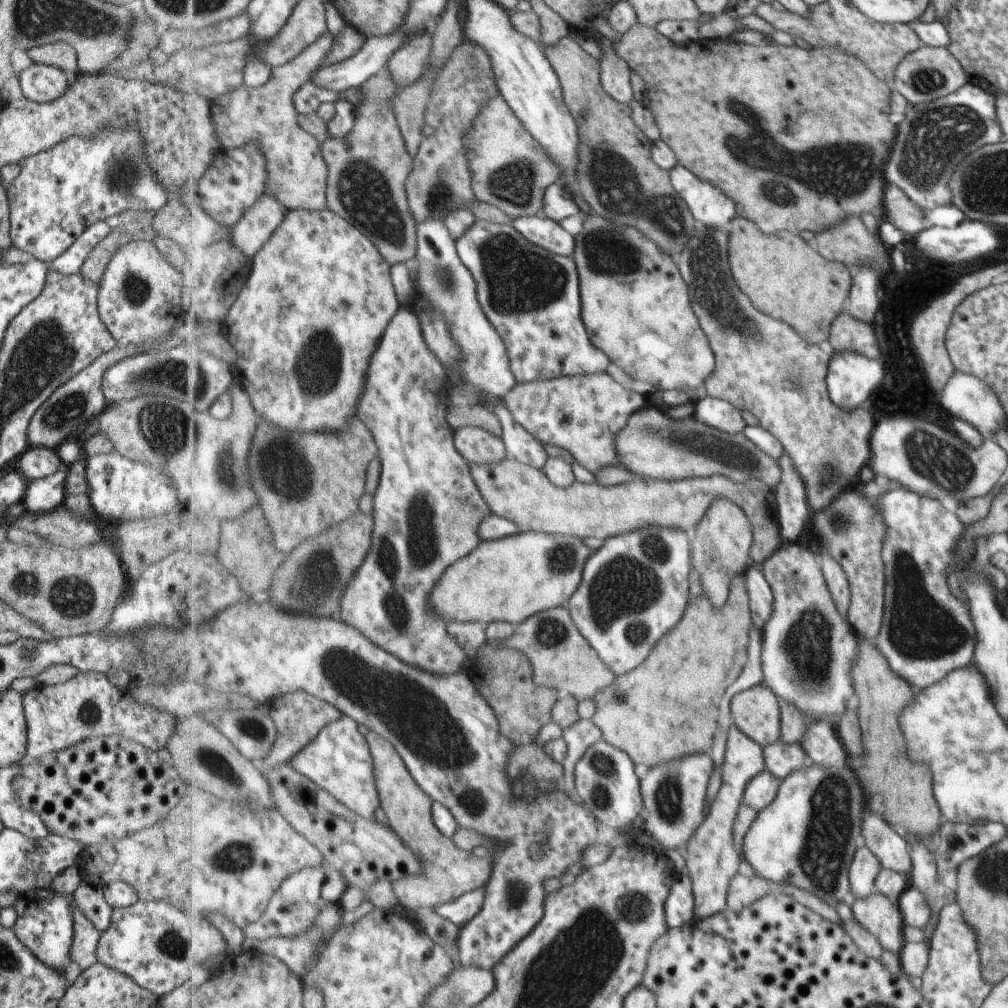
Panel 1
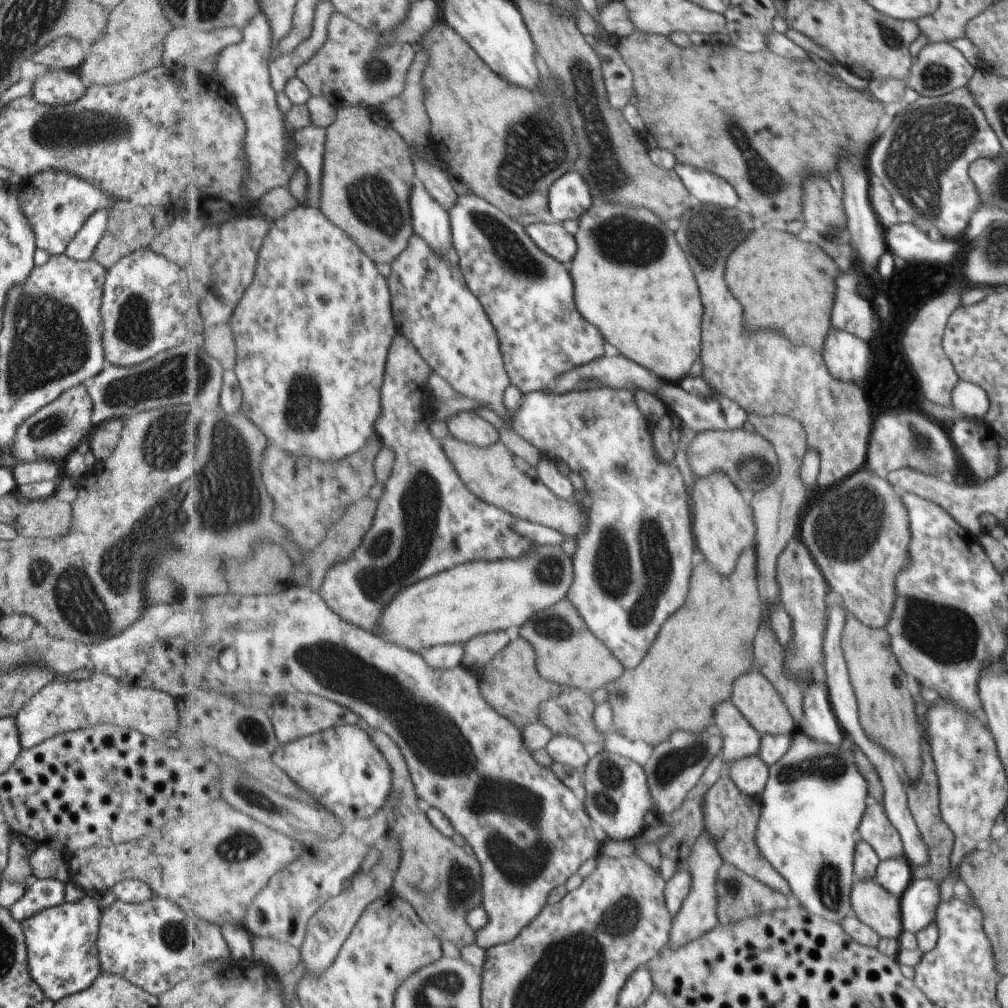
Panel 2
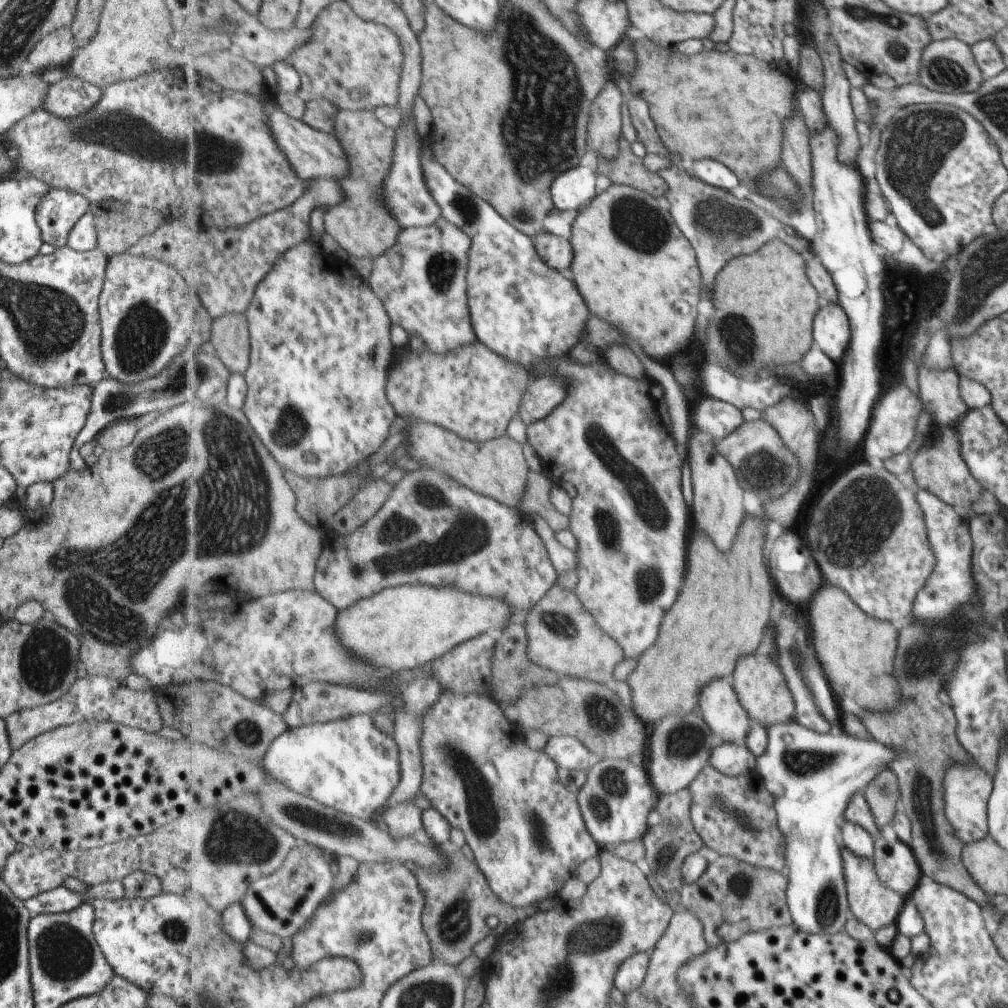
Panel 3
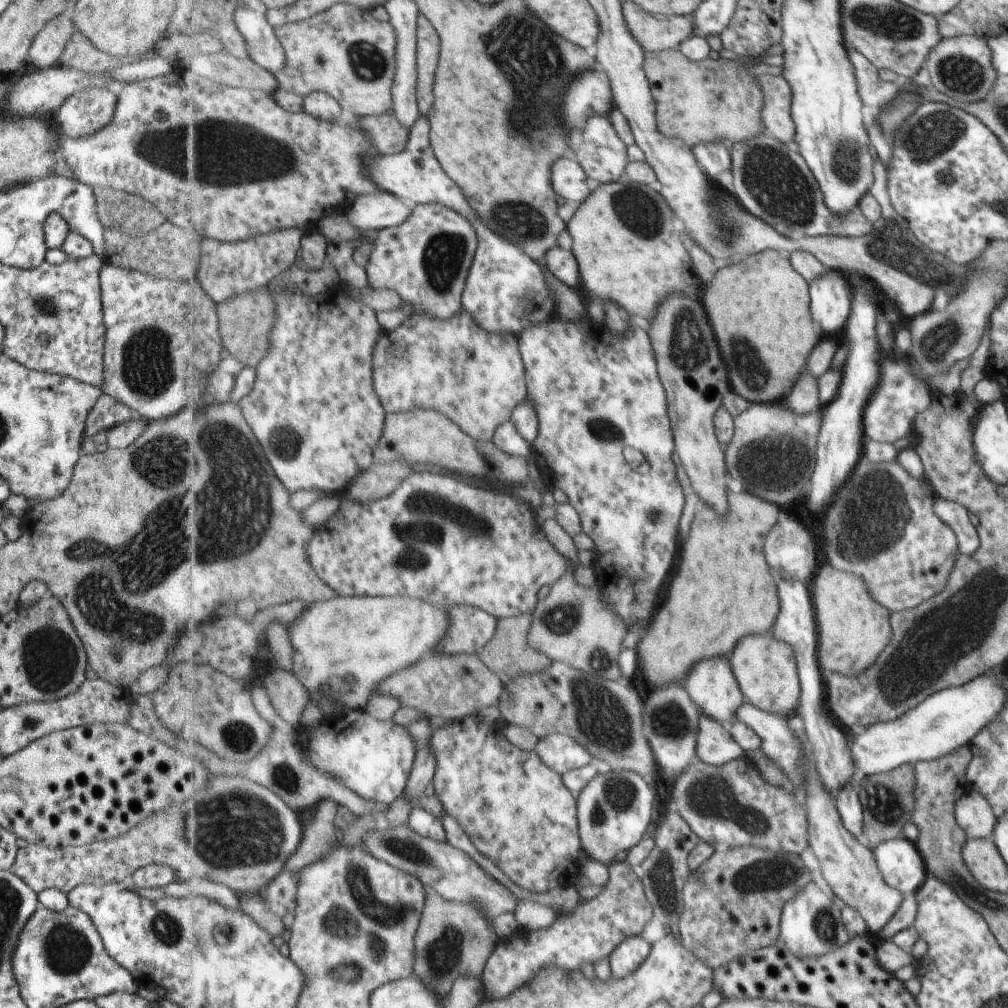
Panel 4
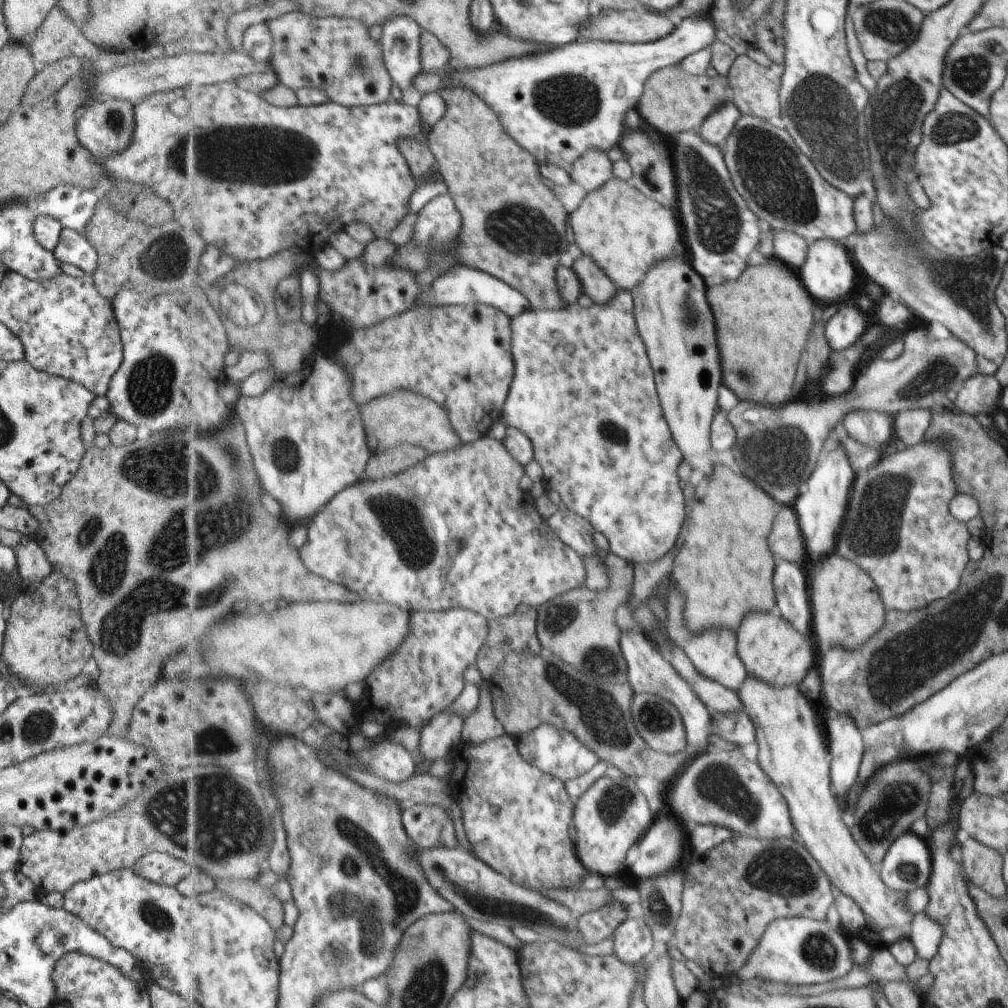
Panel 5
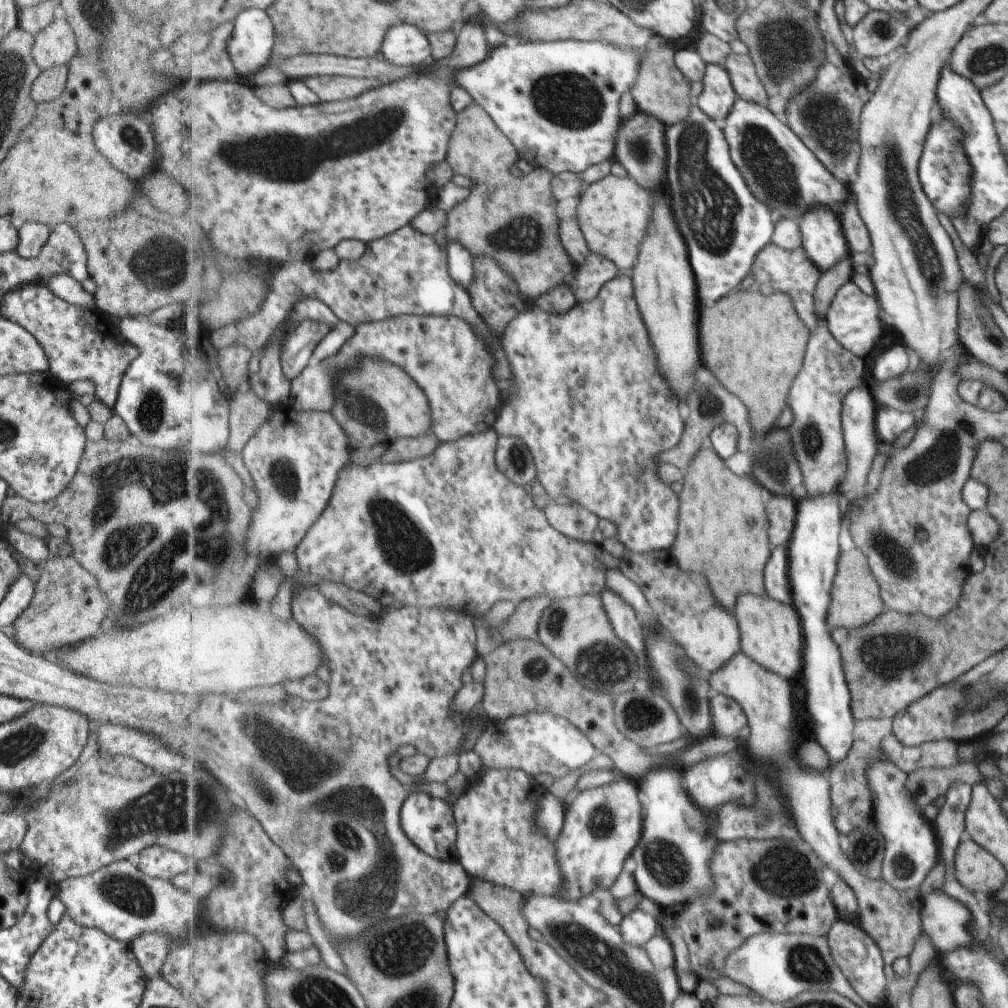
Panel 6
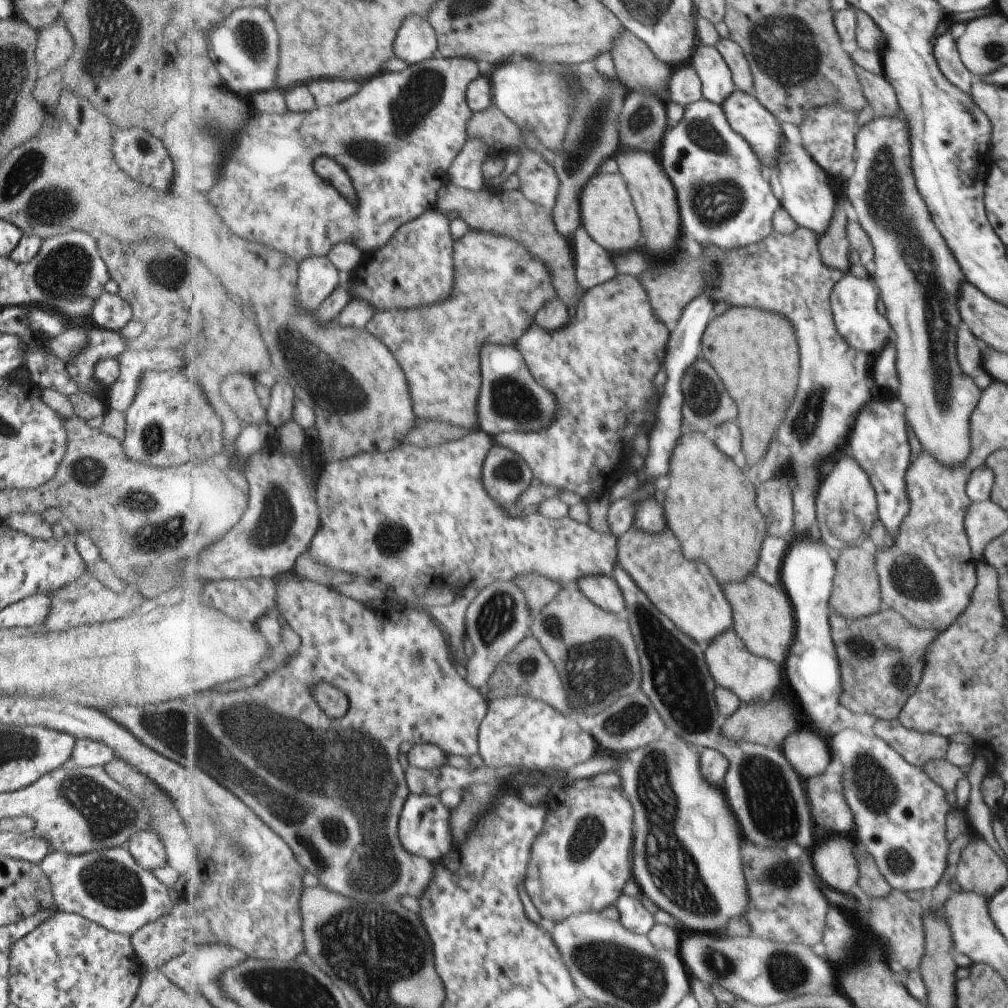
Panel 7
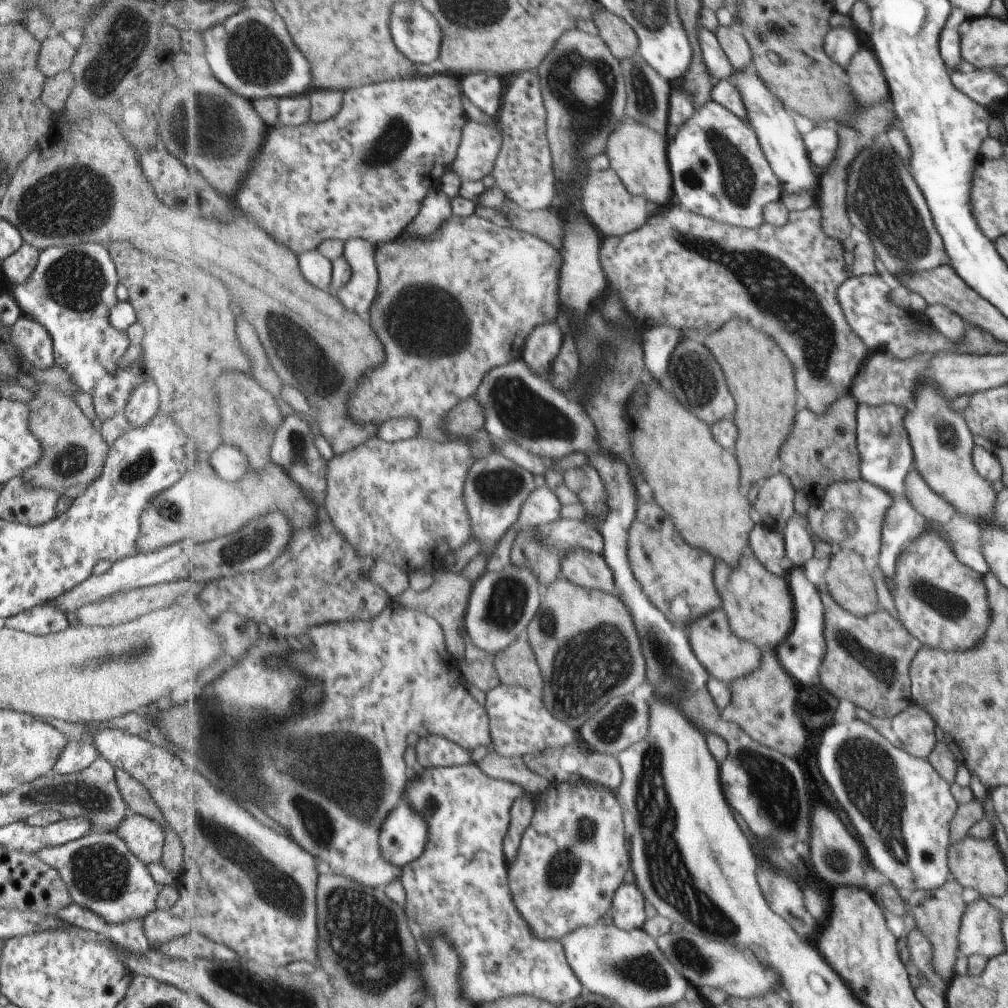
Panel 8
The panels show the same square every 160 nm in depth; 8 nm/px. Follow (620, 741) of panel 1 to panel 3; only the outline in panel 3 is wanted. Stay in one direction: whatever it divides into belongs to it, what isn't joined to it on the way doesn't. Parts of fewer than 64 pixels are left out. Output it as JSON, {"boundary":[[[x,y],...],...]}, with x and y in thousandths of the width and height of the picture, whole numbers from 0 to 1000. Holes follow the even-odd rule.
{"boundary":[[[741,510],[737,520],[739,522],[735,523],[735,530],[732,530],[729,552],[727,547],[721,550],[715,548],[709,538],[697,528],[686,534],[680,583],[674,595],[668,599],[666,607],[662,607],[652,639],[648,639],[646,645],[634,653],[630,667],[624,671],[624,679],[628,683],[627,704],[632,712],[638,710],[638,714],[652,718],[658,710],[664,708],[664,702],[680,702],[682,706],[689,704],[693,698],[693,687],[701,677],[709,673],[726,674],[735,651],[747,649],[755,641],[757,629],[768,615],[765,612],[767,579],[757,554],[763,518],[757,516],[757,512]]]}

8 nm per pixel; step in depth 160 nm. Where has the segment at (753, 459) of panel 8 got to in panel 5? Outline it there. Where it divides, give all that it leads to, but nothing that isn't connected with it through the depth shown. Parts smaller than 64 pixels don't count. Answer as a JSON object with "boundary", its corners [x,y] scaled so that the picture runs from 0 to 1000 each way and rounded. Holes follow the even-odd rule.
{"boundary":[[[769,254],[755,260],[755,264],[737,270],[729,282],[703,286],[703,298],[713,329],[717,381],[737,397],[775,404],[787,393],[785,383],[789,379],[789,367],[808,322],[808,300],[792,269]]]}

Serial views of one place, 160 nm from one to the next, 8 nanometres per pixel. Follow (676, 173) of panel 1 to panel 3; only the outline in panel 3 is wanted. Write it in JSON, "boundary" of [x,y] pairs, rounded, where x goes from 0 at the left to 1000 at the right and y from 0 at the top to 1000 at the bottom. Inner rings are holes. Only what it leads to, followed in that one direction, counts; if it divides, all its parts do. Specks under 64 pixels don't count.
{"boundary":[[[699,157],[699,159],[685,162],[682,171],[684,171],[684,175],[693,177],[700,183],[715,187],[719,190],[729,188],[733,185],[733,175],[725,167],[721,167],[719,163],[713,159],[707,159],[707,157]]]}

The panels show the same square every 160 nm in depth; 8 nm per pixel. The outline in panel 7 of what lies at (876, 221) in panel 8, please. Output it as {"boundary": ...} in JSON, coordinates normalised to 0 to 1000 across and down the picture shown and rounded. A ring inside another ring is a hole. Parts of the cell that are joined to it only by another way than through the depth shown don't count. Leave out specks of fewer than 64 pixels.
{"boundary":[[[894,113],[888,116],[867,116],[852,127],[848,143],[852,155],[848,169],[840,177],[837,190],[848,208],[850,222],[858,229],[864,241],[867,250],[862,266],[864,276],[871,282],[880,317],[888,328],[888,363],[892,371],[892,384],[888,392],[896,401],[897,415],[904,422],[906,433],[910,435],[915,446],[937,463],[951,463],[963,448],[962,412],[970,403],[973,392],[973,387],[967,384],[967,377],[959,373],[961,367],[956,366],[950,358],[952,315],[948,306],[948,292],[951,283],[957,279],[956,272],[925,221],[920,203],[907,184],[905,169],[902,167],[901,127]]]}

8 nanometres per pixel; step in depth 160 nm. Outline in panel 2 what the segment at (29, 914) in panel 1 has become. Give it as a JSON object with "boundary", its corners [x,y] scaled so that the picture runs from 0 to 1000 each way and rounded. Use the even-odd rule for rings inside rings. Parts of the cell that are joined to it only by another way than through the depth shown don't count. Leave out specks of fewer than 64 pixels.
{"boundary":[[[83,886],[77,894],[61,896],[20,915],[29,966],[51,994],[85,981],[100,964],[94,938],[98,910],[95,890]]]}

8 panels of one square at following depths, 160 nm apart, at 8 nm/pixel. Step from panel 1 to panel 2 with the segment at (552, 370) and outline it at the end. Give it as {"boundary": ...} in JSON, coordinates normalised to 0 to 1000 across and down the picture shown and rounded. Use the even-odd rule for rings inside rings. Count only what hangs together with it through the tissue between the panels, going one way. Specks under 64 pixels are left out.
{"boundary":[[[469,190],[454,194],[452,201],[446,206],[444,211],[446,212],[447,218],[449,248],[453,258],[455,258],[456,266],[465,286],[478,300],[481,310],[486,313],[487,319],[494,329],[500,362],[502,363],[503,371],[506,373],[509,382],[513,382],[521,391],[540,388],[547,384],[557,372],[560,372],[560,369],[565,368],[568,364],[573,364],[577,361],[587,360],[589,357],[600,353],[600,335],[596,333],[596,328],[590,321],[583,318],[573,307],[570,298],[569,275],[566,274],[565,268],[563,268],[558,260],[551,258],[548,254],[545,254],[545,252],[539,249],[538,246],[535,246],[535,243],[531,242],[526,232],[522,230],[520,223],[514,221],[503,211],[500,211],[488,202],[483,202],[483,198]]]}

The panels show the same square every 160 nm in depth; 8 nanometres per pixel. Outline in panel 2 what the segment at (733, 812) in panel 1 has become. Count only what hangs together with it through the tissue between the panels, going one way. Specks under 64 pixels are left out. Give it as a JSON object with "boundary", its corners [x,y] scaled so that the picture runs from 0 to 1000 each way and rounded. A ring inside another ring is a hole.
{"boundary":[[[726,693],[709,699],[708,716],[717,730],[716,750],[721,758],[752,748],[756,730]],[[701,823],[688,836],[686,849],[682,852],[682,861],[687,865],[688,876],[676,903],[669,909],[665,923],[665,938],[669,943],[688,933],[695,932],[705,925],[714,915],[712,912],[712,887],[710,873],[713,860],[719,855],[709,839],[707,830]]]}

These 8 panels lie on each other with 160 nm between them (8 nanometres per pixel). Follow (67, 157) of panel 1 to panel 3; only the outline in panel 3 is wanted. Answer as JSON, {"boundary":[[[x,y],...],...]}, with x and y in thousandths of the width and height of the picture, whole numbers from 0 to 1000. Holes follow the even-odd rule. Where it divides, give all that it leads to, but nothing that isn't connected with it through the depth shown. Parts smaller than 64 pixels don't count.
{"boundary":[[[50,186],[33,210],[42,241],[55,247],[65,244],[68,230],[89,205],[90,202],[80,192]]]}

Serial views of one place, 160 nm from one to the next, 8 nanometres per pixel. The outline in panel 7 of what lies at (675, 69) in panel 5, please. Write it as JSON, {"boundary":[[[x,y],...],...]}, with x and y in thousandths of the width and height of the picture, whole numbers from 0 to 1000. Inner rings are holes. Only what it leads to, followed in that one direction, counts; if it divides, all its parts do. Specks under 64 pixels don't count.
{"boundary":[[[620,29],[610,40],[606,52],[611,75],[622,85],[624,90],[628,88],[644,88],[654,94],[659,101],[664,101],[666,95],[665,79],[668,67],[661,62],[653,59],[646,47]]]}

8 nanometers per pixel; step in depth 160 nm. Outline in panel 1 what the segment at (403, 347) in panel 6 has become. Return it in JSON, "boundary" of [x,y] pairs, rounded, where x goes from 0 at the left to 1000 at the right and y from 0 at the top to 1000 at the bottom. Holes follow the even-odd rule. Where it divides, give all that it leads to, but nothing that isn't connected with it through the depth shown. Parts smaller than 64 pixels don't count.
{"boundary":[[[455,424],[450,428],[450,439],[466,459],[494,459],[505,451],[499,435],[476,424]]]}

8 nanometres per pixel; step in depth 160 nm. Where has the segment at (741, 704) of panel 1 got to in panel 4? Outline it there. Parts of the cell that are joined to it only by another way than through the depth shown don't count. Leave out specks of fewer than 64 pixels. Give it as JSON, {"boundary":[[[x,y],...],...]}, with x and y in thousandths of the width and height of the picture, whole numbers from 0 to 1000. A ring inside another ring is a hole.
{"boundary":[[[765,627],[757,630],[738,631],[725,649],[726,661],[740,695],[775,710],[785,710],[796,689],[796,677],[788,643]]]}

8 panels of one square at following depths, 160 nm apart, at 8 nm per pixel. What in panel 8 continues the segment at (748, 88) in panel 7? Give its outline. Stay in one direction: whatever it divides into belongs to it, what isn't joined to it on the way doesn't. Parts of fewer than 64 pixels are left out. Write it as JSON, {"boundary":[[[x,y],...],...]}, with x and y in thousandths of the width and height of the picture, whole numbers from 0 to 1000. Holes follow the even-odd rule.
{"boundary":[[[730,23],[713,25],[709,33],[729,68],[743,68],[748,64],[744,44]]]}

